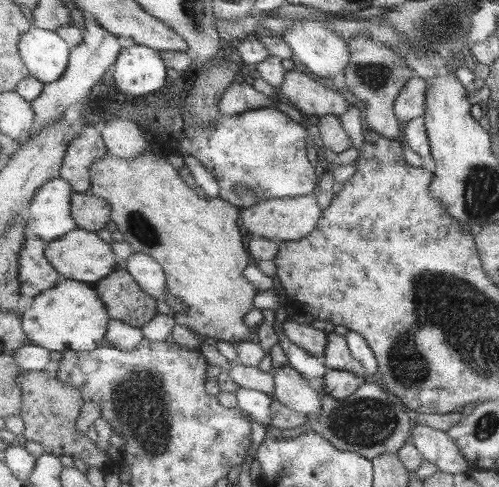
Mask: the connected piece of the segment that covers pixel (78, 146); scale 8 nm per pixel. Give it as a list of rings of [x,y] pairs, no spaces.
[[[85,126],[81,134],[70,142],[60,177],[71,183],[74,192],[87,193],[91,188],[91,166],[107,154],[109,150],[100,127]]]

